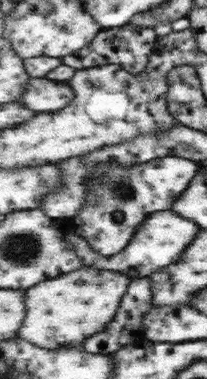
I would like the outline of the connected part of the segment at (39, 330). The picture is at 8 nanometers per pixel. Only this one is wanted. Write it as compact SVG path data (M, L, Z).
M86 265L59 279L41 283L29 291L29 317L21 329L21 338L51 350L84 345L115 321L123 297L126 297L133 281L131 276L118 271L100 270Z

